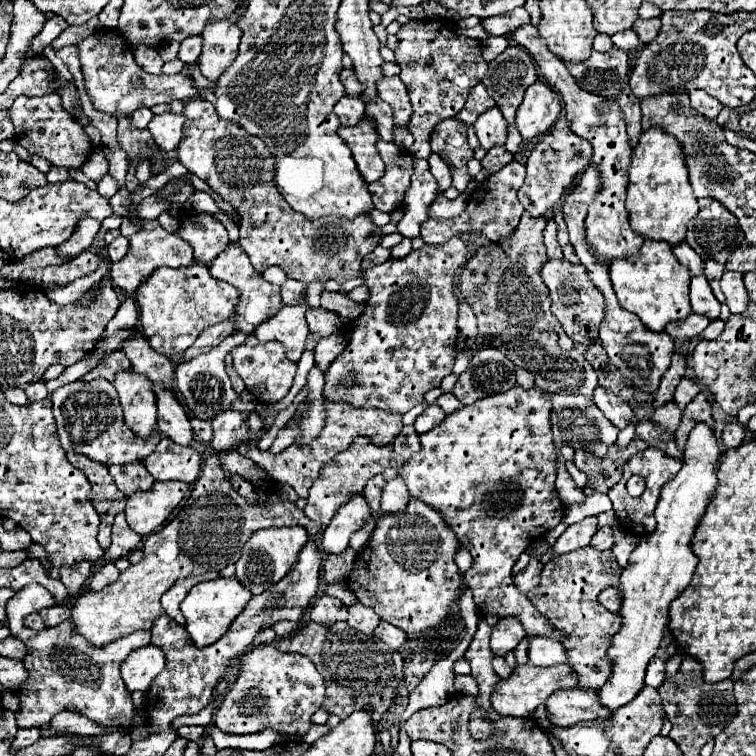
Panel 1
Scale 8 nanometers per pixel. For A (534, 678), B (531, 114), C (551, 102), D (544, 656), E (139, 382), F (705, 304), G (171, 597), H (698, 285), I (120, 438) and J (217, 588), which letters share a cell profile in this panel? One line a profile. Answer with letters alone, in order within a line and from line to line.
A
B C
D
E
F H
G
I
J

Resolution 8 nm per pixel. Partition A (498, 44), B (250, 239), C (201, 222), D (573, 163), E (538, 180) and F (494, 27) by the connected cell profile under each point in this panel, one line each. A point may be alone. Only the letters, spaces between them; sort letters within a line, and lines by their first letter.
A
B
C
D E
F

